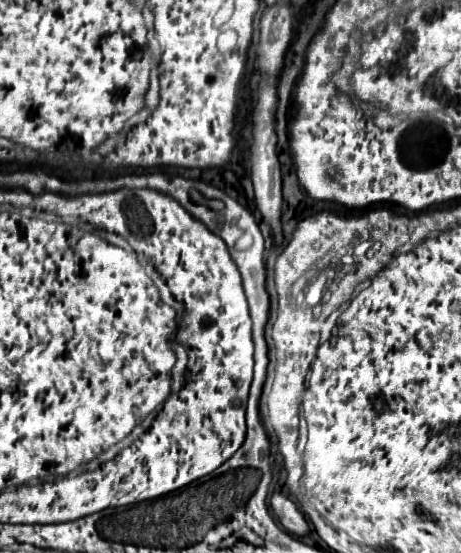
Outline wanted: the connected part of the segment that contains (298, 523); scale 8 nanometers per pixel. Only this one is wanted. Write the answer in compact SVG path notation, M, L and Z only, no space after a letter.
M275 491L269 499L271 511L273 515L279 519L279 523L293 535L305 535L307 533L307 521L303 517L303 513L297 509L297 505L285 497L283 493Z

